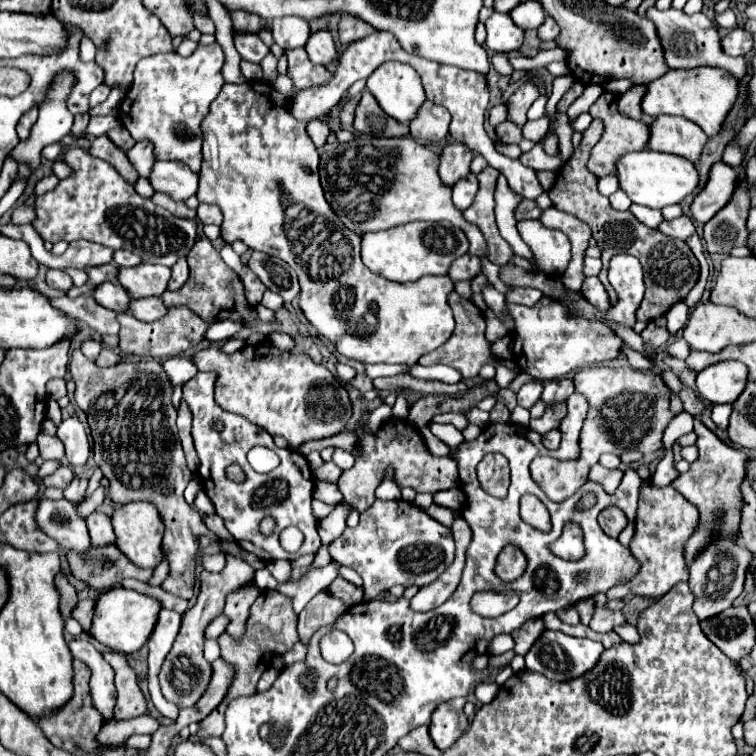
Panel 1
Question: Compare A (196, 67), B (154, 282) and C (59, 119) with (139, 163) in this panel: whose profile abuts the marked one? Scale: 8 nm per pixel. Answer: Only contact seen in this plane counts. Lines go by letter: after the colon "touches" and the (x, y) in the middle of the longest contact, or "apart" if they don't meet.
A: touches (151, 144)
B: apart
C: apart

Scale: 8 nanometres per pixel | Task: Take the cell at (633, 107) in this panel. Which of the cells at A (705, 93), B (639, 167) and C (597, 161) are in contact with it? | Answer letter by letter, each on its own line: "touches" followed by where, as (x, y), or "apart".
A: touches (640, 104)
B: apart
C: touches (628, 116)

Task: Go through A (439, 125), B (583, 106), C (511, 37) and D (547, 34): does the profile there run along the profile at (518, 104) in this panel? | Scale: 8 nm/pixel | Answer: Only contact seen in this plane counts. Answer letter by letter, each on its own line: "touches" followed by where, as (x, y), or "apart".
A: apart
B: apart
C: apart
D: apart

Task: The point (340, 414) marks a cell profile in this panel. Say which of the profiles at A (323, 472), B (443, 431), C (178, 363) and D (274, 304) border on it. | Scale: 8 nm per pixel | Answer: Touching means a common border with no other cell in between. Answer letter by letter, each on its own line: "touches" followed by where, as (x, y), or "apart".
A: apart
B: apart
C: touches (193, 362)
D: apart

